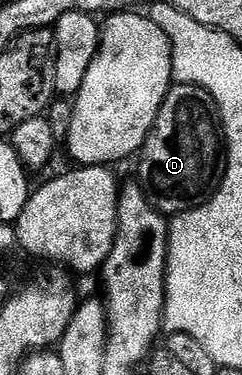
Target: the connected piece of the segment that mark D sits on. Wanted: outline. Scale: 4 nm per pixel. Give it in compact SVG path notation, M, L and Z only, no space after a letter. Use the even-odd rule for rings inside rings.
M176 84L169 89L166 100L154 120L148 139L138 151L140 158L139 185L148 195L148 203L165 216L185 214L204 206L218 192L224 179L226 146L222 141L222 126L214 99L204 92L203 86Z

